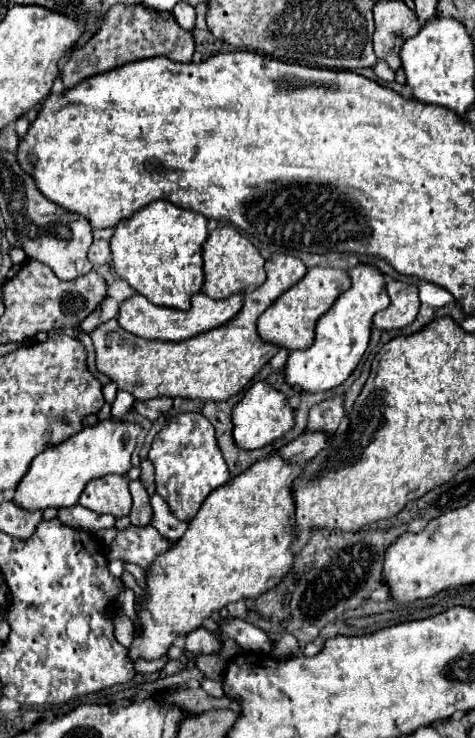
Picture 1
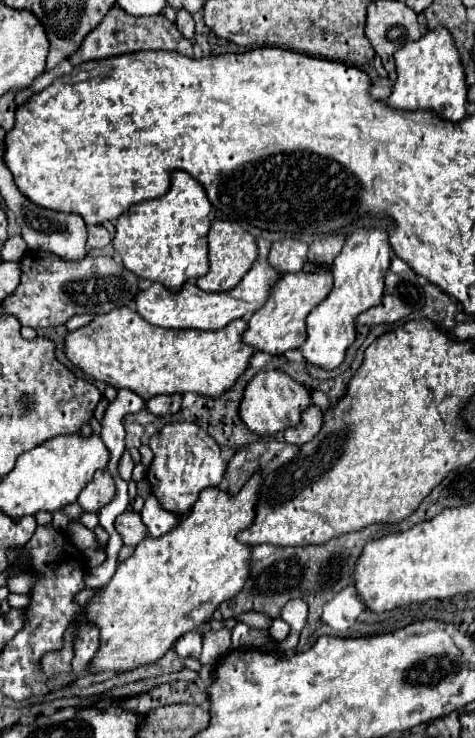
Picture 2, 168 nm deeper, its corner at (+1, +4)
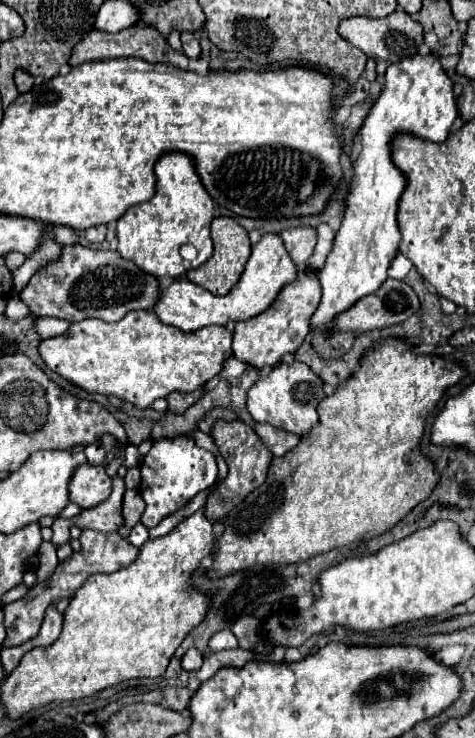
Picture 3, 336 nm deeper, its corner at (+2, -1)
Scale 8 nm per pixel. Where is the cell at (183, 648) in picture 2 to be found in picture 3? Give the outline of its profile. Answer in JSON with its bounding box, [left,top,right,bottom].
[181,649,203,671]

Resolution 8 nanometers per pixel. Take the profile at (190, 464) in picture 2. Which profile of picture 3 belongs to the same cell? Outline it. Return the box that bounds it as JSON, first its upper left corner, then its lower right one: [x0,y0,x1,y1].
[139,435,217,527]

